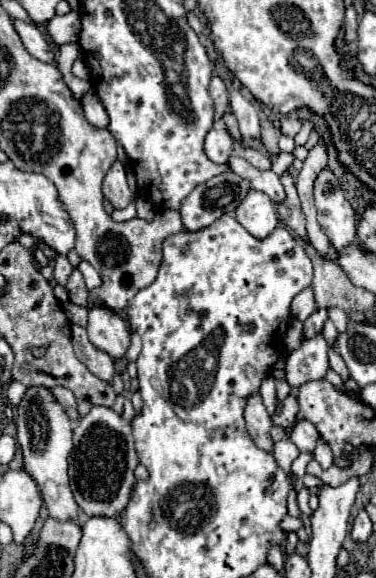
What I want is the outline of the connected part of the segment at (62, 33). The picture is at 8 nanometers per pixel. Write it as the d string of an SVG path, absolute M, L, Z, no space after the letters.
M55 16L47 24L47 32L55 44L67 44L79 40L79 18L61 18Z

